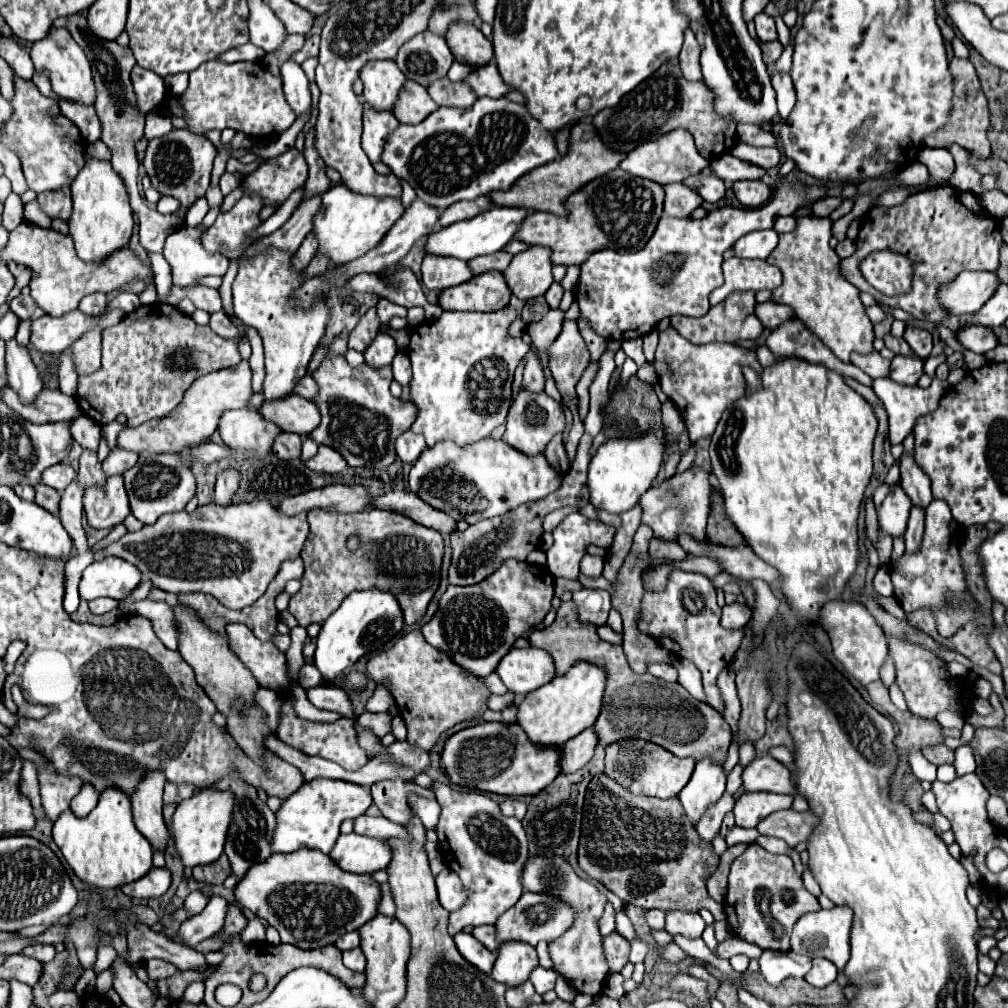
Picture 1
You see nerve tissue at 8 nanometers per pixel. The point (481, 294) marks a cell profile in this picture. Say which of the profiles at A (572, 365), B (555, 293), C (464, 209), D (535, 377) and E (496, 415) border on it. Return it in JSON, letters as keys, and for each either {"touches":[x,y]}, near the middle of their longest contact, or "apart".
{"A":"apart","B":"apart","C":"apart","D":"apart","E":{"touches":[476,311]}}

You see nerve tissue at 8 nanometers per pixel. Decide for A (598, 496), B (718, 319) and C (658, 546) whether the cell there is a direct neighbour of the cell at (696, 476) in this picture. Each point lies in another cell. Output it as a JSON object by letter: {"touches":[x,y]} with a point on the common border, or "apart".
{"A":{"touches":[643,493]},"B":"apart","C":{"touches":[663,538]}}

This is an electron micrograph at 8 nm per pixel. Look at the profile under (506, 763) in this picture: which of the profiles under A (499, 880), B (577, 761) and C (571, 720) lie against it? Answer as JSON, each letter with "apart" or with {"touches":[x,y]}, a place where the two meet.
{"A":{"touches":[466,789]},"B":{"touches":[563,759]},"C":{"touches":[531,739]}}

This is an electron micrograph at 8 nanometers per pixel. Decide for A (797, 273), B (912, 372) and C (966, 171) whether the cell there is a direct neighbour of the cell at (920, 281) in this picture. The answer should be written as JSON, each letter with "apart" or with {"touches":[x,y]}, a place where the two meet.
{"A":{"touches":[846,279]},"B":"apart","C":{"touches":[961,189]}}

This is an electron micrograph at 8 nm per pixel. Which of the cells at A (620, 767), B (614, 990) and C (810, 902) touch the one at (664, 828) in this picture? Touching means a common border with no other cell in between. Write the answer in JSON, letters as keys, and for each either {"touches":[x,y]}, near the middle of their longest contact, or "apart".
{"A":{"touches":[635,794]},"B":"apart","C":{"touches":[724,911]}}

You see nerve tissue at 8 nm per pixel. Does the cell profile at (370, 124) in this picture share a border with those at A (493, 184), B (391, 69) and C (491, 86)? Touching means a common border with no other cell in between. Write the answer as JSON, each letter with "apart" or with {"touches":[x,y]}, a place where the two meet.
{"A":{"touches":[386,141]},"B":{"touches":[376,109]},"C":"apart"}

